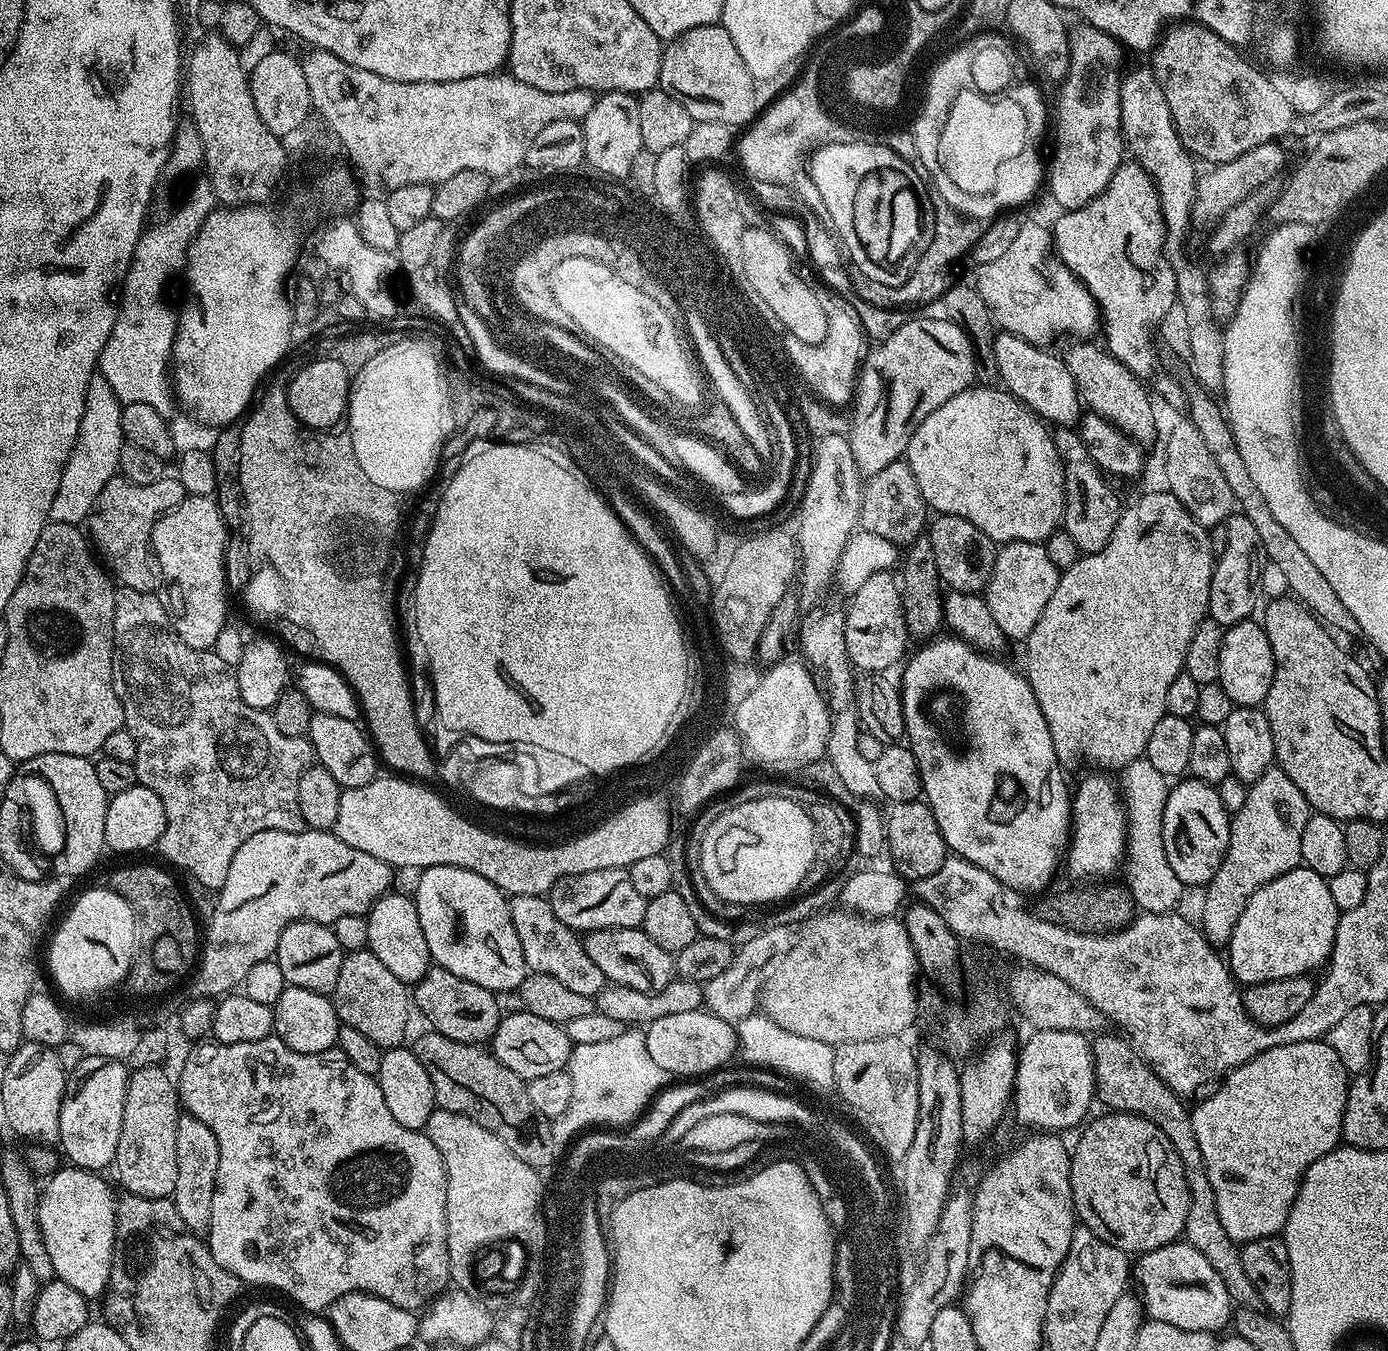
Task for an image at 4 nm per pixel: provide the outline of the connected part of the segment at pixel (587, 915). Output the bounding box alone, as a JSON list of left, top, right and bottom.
[546,868,648,934]

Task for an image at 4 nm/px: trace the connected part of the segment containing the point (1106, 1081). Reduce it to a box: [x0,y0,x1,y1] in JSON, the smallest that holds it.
[1091,1035,1263,1309]

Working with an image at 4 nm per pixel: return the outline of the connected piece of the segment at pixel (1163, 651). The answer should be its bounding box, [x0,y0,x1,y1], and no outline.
[1023,492,1217,770]

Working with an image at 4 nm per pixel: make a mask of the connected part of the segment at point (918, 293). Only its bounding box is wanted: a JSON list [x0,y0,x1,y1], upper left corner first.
[851,195,982,309]

